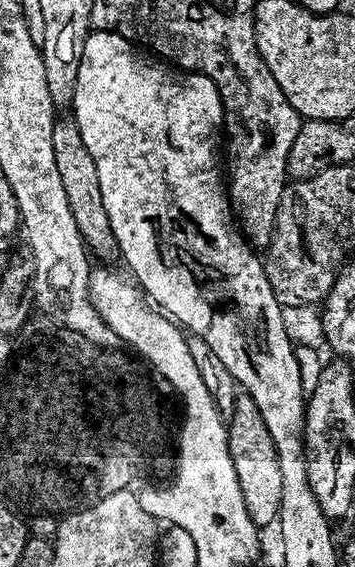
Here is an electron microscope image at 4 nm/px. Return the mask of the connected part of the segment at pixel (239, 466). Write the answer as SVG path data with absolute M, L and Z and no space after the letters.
M246 392L240 393L227 422L229 456L233 460L233 472L237 472L237 484L241 484L241 496L245 496L245 508L255 525L266 528L279 517L281 509L281 460L277 460L277 448L265 420Z

